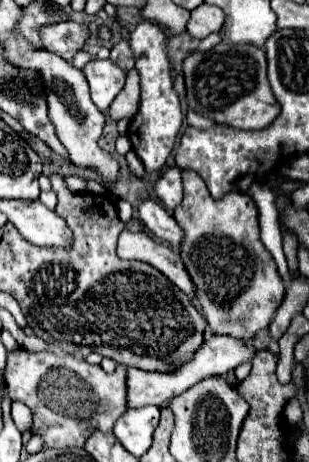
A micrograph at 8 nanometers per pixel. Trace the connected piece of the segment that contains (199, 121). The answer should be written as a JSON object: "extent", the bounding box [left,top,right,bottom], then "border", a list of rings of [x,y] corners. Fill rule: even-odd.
{"extent":[188,108,216,128],"border":[[[188,108],[188,124],[190,126],[196,126],[196,128],[210,128],[210,126],[216,126],[216,122],[204,118],[204,116],[198,116],[192,108]]]}

